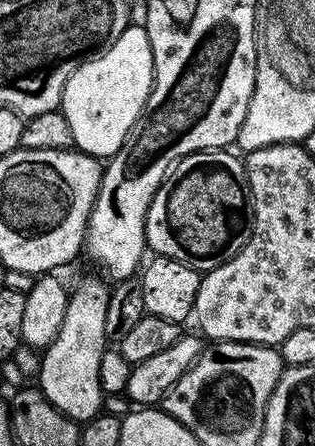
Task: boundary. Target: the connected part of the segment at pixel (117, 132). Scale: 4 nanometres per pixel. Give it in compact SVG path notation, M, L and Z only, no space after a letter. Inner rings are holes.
M131 23L100 56L82 64L64 87L60 112L71 131L73 144L81 152L109 159L138 124L150 88L154 85L154 60L148 35L141 24Z

